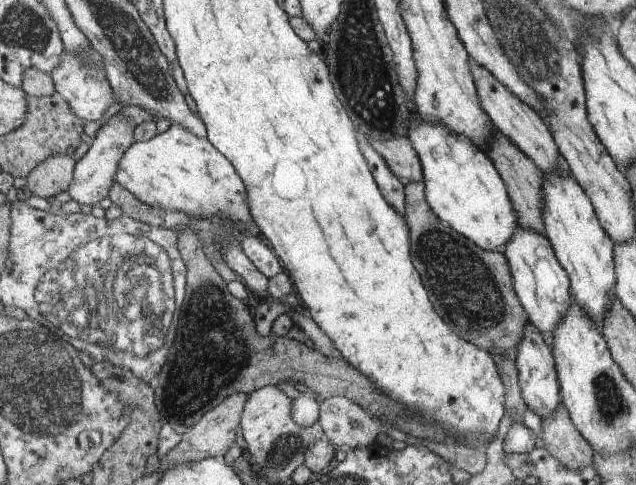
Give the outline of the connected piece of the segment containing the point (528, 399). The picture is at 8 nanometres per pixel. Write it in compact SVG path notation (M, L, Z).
M531 323L527 326L523 343L518 348L516 362L522 395L527 408L532 410L541 420L548 418L548 416L554 416L556 410L560 408L560 404L563 403L555 354L553 353L552 345L547 342L544 336Z

